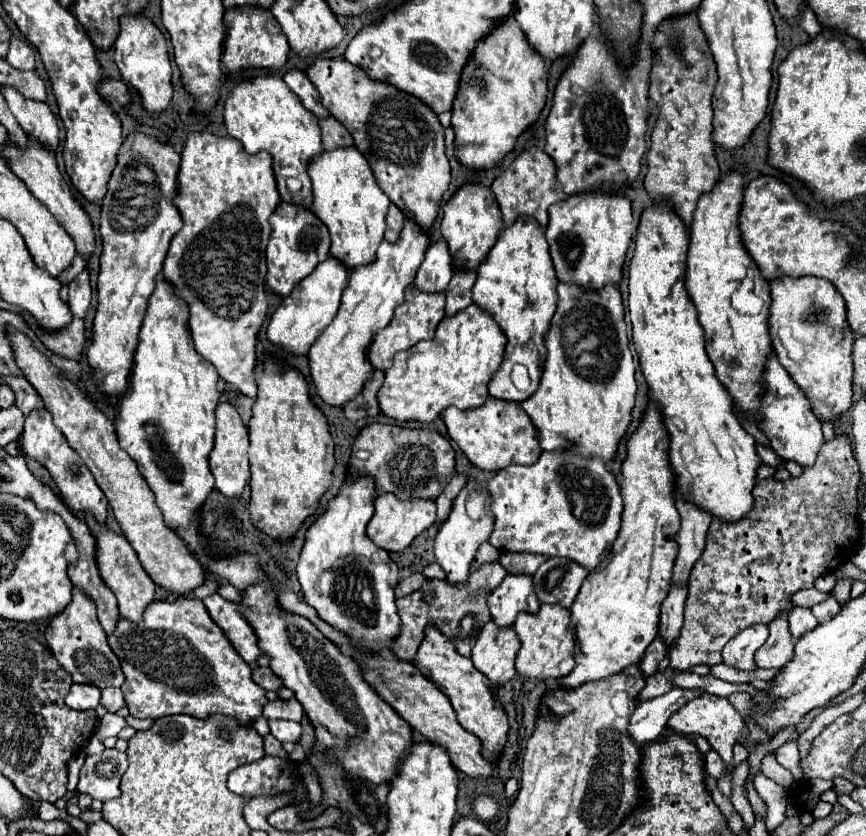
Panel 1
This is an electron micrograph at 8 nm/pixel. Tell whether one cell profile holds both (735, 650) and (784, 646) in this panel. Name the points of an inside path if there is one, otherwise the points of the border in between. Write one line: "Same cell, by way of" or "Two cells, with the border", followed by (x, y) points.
Two cells, with the border (759, 668), (756, 665), (754, 655), (764, 645), (765, 640), (768, 640), (768, 624)

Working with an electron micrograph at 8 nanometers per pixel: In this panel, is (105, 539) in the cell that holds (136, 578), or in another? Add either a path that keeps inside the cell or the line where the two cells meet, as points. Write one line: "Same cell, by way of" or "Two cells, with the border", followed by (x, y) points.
Same cell, by way of (124, 546)

